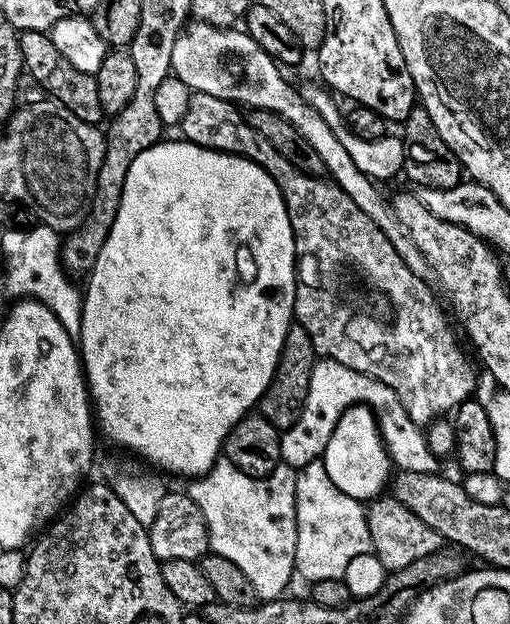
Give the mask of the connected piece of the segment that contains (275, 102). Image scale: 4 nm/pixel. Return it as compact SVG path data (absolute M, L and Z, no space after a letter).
M190 21L173 44L170 64L172 75L185 82L192 92L211 94L248 109L269 109L271 113L285 118L316 150L330 179L345 190L345 194L349 195L362 213L368 214L370 220L389 238L389 242L393 242L405 263L423 280L432 279L429 262L410 238L409 230L401 225L390 203L376 189L376 183L357 169L356 162L350 158L348 150L333 134L321 114L308 106L302 93L285 80L280 65L246 31L234 27L217 28L203 21Z

